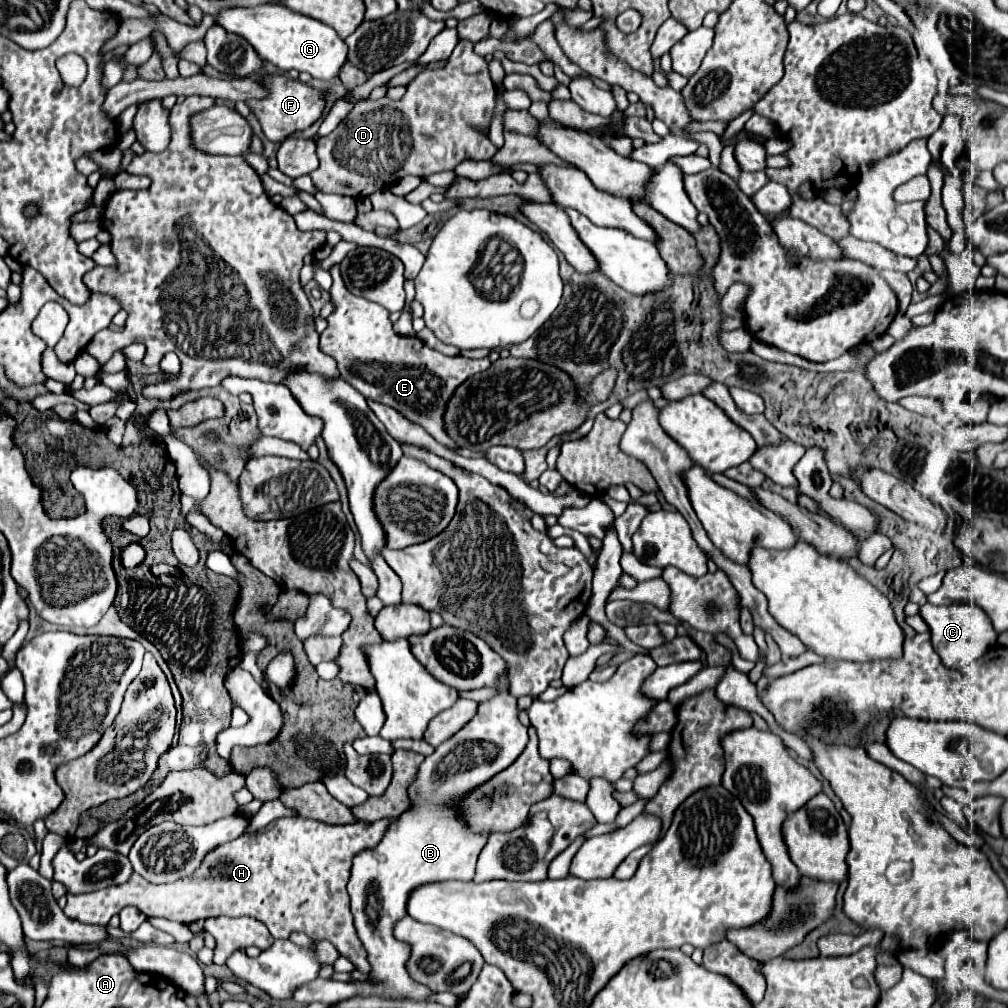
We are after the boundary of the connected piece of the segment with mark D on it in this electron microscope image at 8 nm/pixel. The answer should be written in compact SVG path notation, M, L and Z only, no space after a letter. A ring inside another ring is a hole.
M458 40L452 56L446 66L436 70L422 70L408 86L406 94L400 100L380 98L380 100L360 100L348 118L338 124L338 128L316 140L316 154L320 166L310 174L320 192L346 194L352 198L370 196L376 190L390 188L396 180L404 176L426 178L434 172L454 170L464 160L490 160L498 148L490 142L484 128L490 126L496 108L496 88L488 74L488 62L474 54L472 42ZM338 186L344 186L346 192L338 192Z

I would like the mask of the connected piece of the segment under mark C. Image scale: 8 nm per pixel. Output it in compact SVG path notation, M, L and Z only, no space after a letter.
M924 604L920 608L920 616L926 620L930 634L932 634L932 646L942 658L942 662L948 668L962 668L974 660L978 660L988 646L996 644L998 634L994 632L990 618L982 608L974 604L950 604L950 606L934 606L934 604Z

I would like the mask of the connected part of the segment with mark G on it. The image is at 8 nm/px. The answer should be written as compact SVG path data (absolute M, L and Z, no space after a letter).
M264 4L256 8L230 8L222 12L216 22L228 32L246 38L262 60L272 62L280 70L298 70L308 72L316 80L332 80L346 62L346 44L338 38L336 30L314 18L296 14L286 6Z

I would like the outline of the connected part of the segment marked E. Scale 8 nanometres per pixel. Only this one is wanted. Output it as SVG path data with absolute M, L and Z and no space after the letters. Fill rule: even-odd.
M340 264L330 268L330 276L334 280L330 286L330 302L334 304L334 312L326 318L328 328L320 334L320 350L338 362L340 376L350 386L358 388L360 394L396 408L408 420L420 424L440 444L456 448L442 428L446 402L458 384L476 372L484 372L490 366L490 360L444 356L436 350L430 350L414 336L398 336L392 328L386 308L346 290L340 276ZM432 378L438 378L442 384L432 388Z

